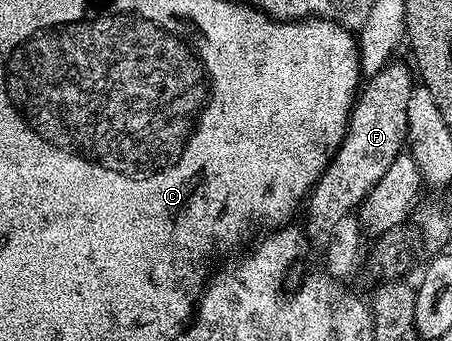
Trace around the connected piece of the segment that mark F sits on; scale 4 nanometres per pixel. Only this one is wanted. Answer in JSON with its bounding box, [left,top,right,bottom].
[305,61,417,244]

